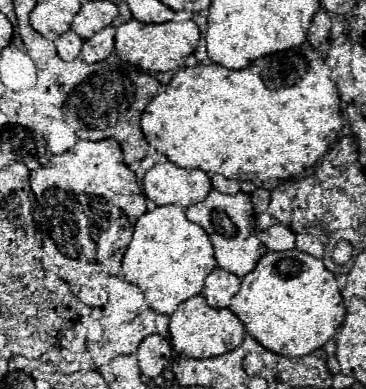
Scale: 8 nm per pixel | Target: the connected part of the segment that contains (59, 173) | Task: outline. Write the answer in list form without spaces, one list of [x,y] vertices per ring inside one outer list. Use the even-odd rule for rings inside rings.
[[[106,138],[100,142],[78,140],[68,152],[52,156],[46,166],[30,172],[30,190],[34,192],[42,212],[42,268],[56,274],[62,282],[70,284],[78,294],[76,300],[102,308],[108,302],[106,278],[120,274],[120,262],[100,262],[98,238],[114,222],[132,226],[138,216],[146,212],[146,199],[135,174],[122,162],[122,152],[116,140]]]

